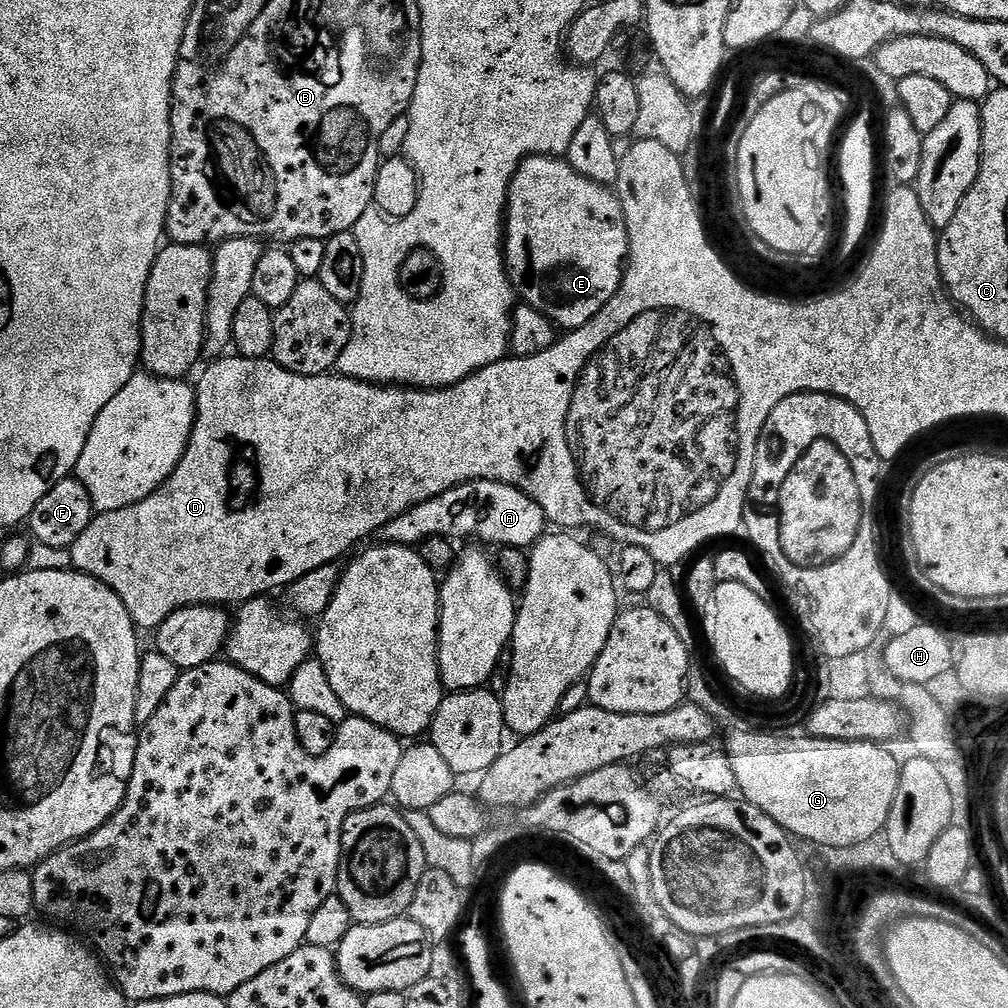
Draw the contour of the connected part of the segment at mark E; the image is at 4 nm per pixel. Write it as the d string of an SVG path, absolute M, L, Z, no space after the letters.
M527 156L518 166L518 170L512 176L512 185L508 188L508 207L504 217L504 266L508 269L508 281L512 283L515 295L525 304L529 304L534 310L538 310L560 330L571 330L586 326L590 318L598 314L614 298L614 294L620 288L624 277L624 270L628 263L628 231L626 230L626 218L615 191L611 187L594 182L578 170L568 165L567 159L559 156Z

